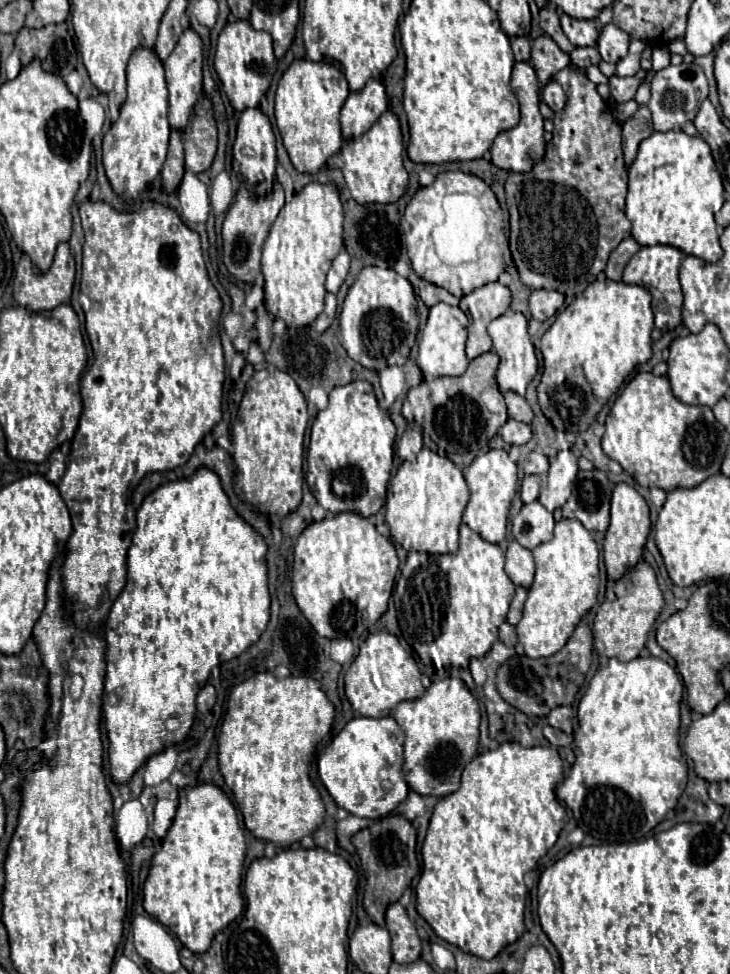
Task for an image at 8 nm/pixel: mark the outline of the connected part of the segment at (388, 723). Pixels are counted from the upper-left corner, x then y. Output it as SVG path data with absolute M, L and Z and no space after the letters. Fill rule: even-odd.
M354 718L318 760L320 780L336 804L360 818L388 816L410 792L404 774L404 732L394 718Z

